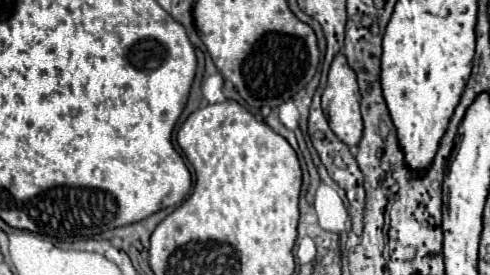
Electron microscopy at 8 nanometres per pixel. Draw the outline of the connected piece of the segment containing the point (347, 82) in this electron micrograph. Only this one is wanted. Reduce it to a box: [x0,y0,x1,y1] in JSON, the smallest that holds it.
[322,53,362,149]

